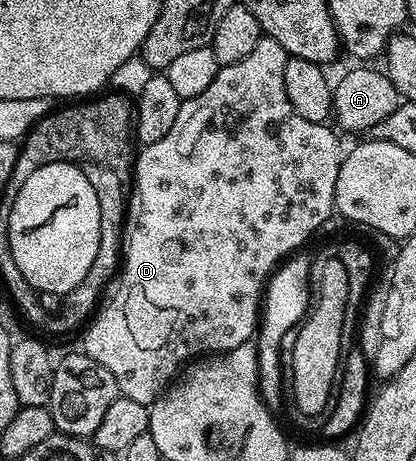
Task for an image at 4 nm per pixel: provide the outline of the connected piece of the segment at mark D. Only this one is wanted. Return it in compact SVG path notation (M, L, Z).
M262 37L256 48L244 56L244 60L236 60L236 64L221 67L216 80L212 80L212 84L200 92L200 96L183 101L180 116L176 116L176 124L172 124L168 136L156 140L156 144L142 146L137 151L133 163L132 189L126 204L125 226L121 234L120 265L97 305L96 313L85 327L86 339L81 346L88 356L92 356L92 360L96 360L96 364L104 364L104 368L116 376L119 395L136 400L136 404L150 407L191 360L199 356L213 356L251 341L260 325L260 299L268 279L283 259L305 247L302 245L318 234L320 224L335 210L334 189L344 157L344 145L337 138L339 135L333 129L329 130L326 122L304 120L304 116L296 116L296 108L288 104L288 92L284 92L284 64L287 57L285 48L275 38Z

